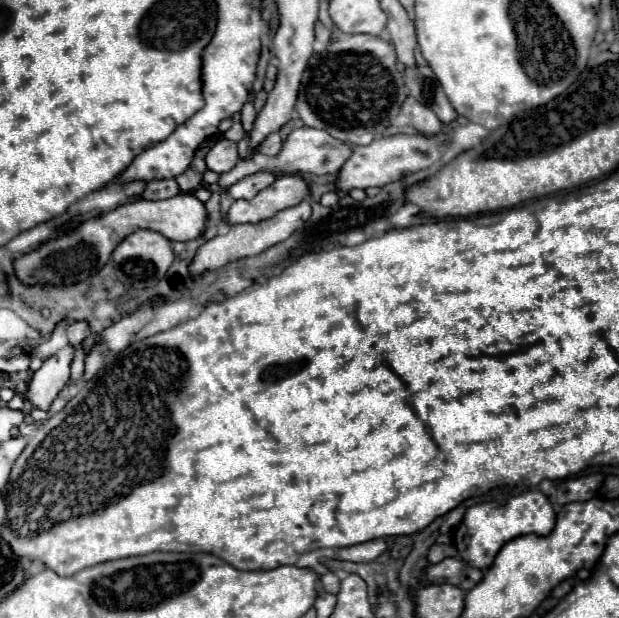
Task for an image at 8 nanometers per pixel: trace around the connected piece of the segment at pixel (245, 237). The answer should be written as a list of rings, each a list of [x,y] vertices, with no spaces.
[[[302,201],[298,207],[290,207],[290,209],[284,209],[280,213],[276,213],[274,217],[270,219],[264,219],[260,223],[244,223],[244,225],[232,225],[228,229],[226,235],[218,235],[210,241],[206,241],[204,245],[198,247],[194,259],[190,261],[188,265],[188,271],[192,277],[200,277],[208,271],[216,271],[220,267],[224,267],[226,263],[230,261],[238,261],[238,259],[244,259],[244,257],[252,257],[252,255],[258,255],[260,251],[266,251],[268,247],[288,239],[288,235],[292,235],[296,229],[300,229],[306,219],[310,217],[310,203],[308,201]]]

